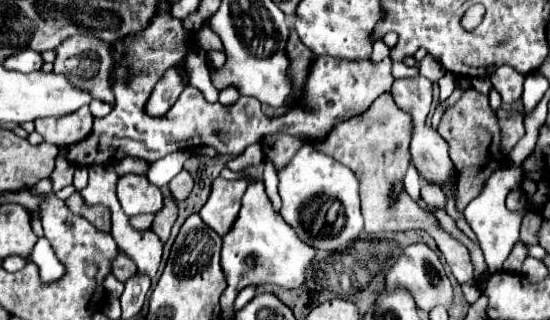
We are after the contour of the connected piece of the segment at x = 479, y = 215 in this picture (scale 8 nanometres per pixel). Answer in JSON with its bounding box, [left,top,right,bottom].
[464,165,524,273]

